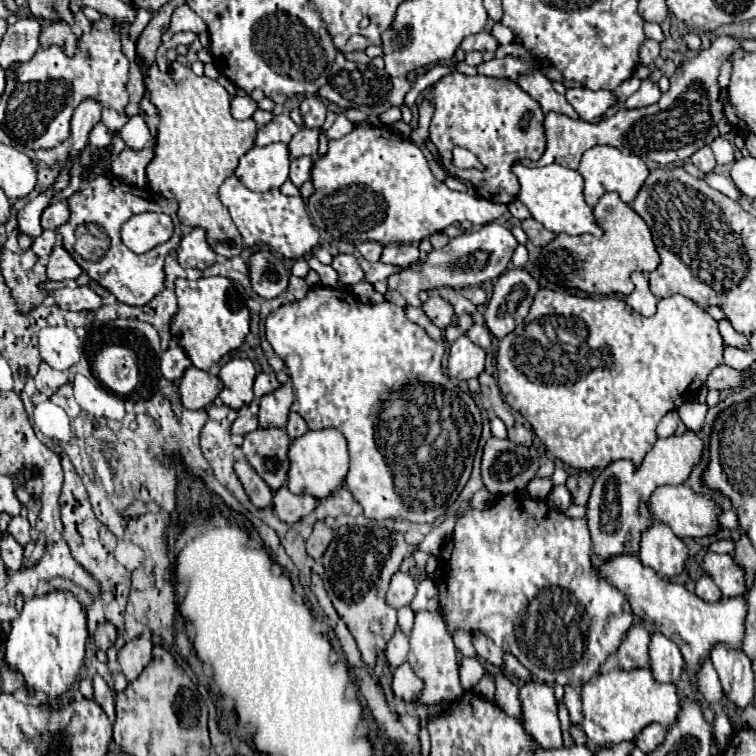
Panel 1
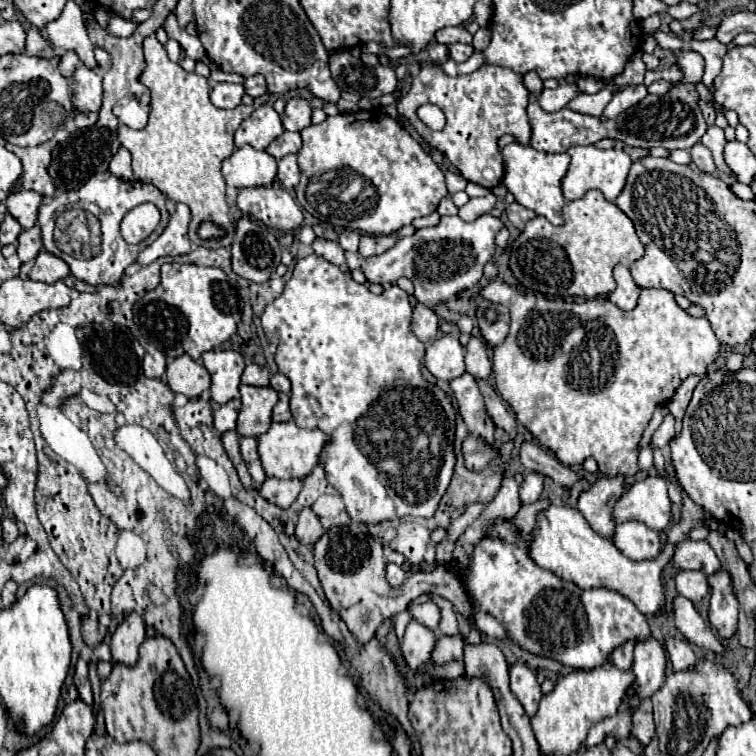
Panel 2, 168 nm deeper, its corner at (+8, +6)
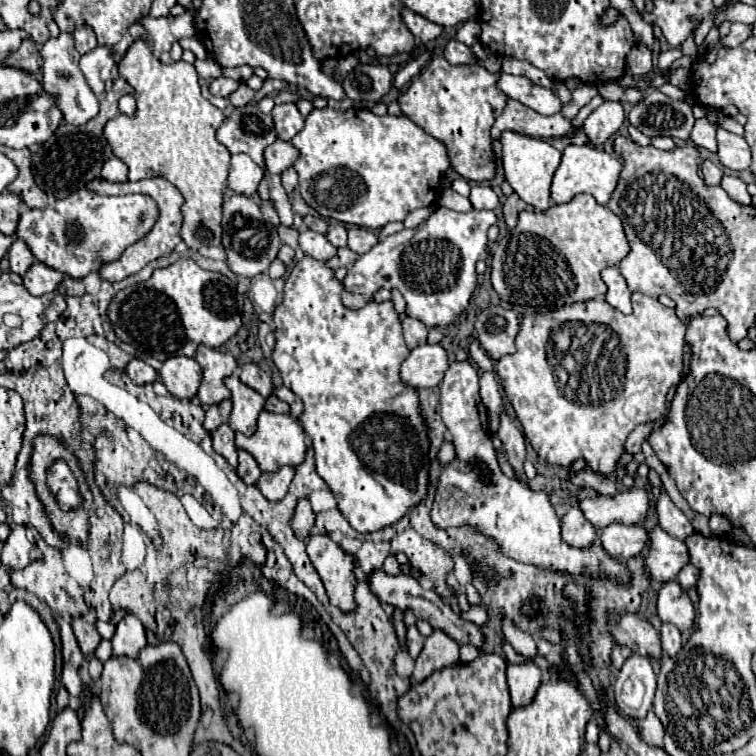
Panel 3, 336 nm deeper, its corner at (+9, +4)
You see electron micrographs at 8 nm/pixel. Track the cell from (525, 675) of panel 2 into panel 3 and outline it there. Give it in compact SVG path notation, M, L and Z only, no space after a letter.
M533 663L507 665L507 685L509 685L513 707L529 705L535 697L535 691L541 685L541 669Z

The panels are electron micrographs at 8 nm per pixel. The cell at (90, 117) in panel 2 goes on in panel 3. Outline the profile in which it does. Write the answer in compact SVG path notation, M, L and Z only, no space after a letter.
M59 33L59 37L51 37L41 47L41 71L43 71L43 89L45 93L55 101L55 105L61 109L65 123L71 125L85 125L89 119L93 119L99 111L99 99L87 85L87 79L83 77L79 69L79 53L73 45L71 33Z

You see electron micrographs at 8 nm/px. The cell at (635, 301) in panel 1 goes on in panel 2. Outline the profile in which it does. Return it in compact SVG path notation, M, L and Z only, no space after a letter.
M616 265L614 267L614 279L616 279L618 287L614 289L614 293L610 293L608 299L624 311L634 309L638 305L640 287L634 283L634 279L630 275L630 269L626 265Z

